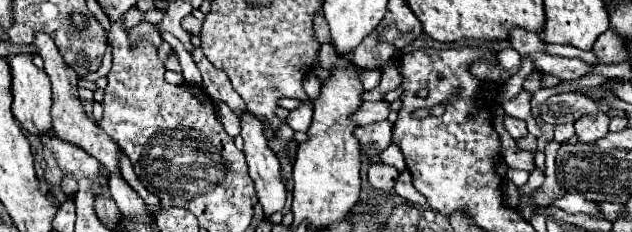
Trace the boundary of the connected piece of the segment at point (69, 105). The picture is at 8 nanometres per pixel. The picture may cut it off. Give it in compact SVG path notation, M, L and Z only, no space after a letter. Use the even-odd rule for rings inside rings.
M37 33L35 35L35 41L33 45L39 49L39 55L43 57L45 61L45 73L49 75L51 79L51 87L53 87L53 109L51 109L51 115L53 115L53 131L55 131L55 137L59 137L61 141L67 141L67 143L73 143L77 147L81 147L83 151L87 151L89 155L93 155L103 167L107 167L109 173L115 173L119 171L119 147L109 139L109 135L105 135L101 131L101 127L97 127L95 121L91 121L85 113L85 107L83 103L79 101L79 95L77 95L77 73L61 59L53 39L45 33Z

